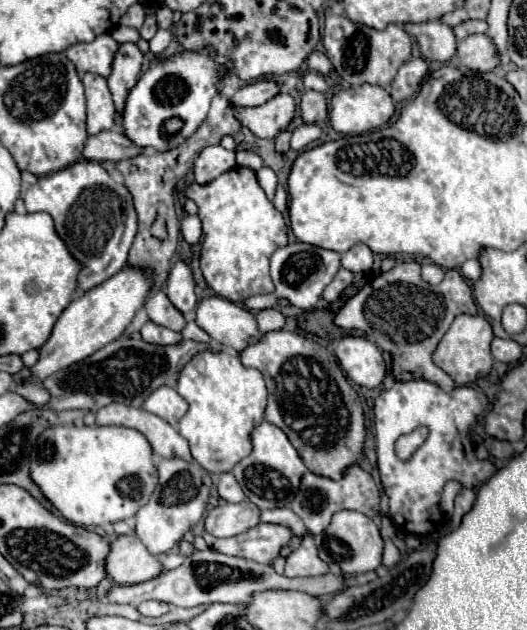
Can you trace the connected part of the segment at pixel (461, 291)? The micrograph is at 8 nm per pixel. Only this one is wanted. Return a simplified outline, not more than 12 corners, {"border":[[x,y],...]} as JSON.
{"border":[[407,261],[337,311],[393,357],[397,381],[453,379],[431,353],[453,319],[477,315],[451,269],[439,285]]}

